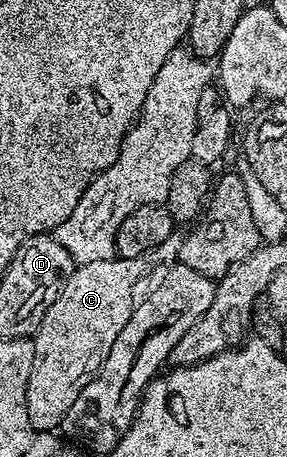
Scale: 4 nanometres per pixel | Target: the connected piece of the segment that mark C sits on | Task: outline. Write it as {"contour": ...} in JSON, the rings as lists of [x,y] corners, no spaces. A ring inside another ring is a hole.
{"contour":[[[174,233],[167,237],[167,241],[163,241],[163,245],[137,259],[114,257],[82,263],[74,270],[73,276],[61,284],[52,296],[47,313],[37,327],[36,335],[32,336],[35,361],[31,365],[31,377],[27,381],[27,417],[34,432],[56,432],[60,428],[63,417],[67,409],[71,409],[75,397],[83,393],[83,389],[101,370],[102,361],[107,357],[107,353],[111,353],[111,345],[115,345],[115,337],[119,337],[119,333],[123,333],[123,325],[131,321],[131,313],[135,313],[139,304],[148,297],[151,284],[158,274],[157,267],[164,268],[177,259],[181,240],[182,236]],[[129,271],[137,274],[137,280],[129,279]]]}

